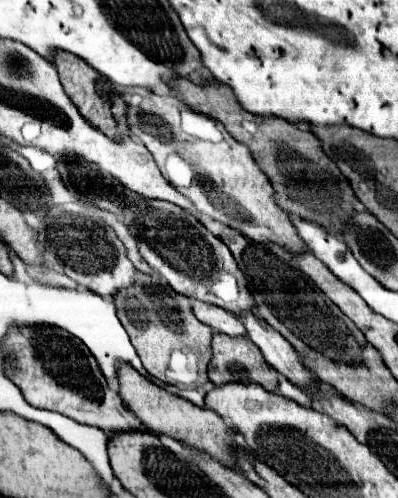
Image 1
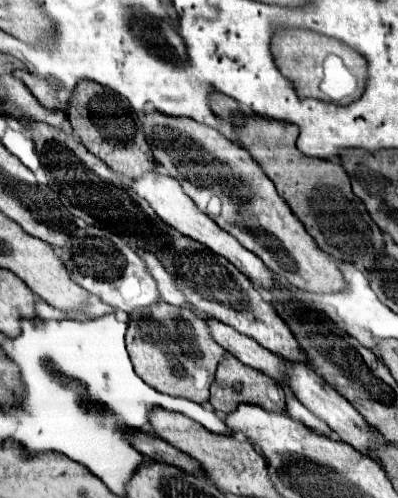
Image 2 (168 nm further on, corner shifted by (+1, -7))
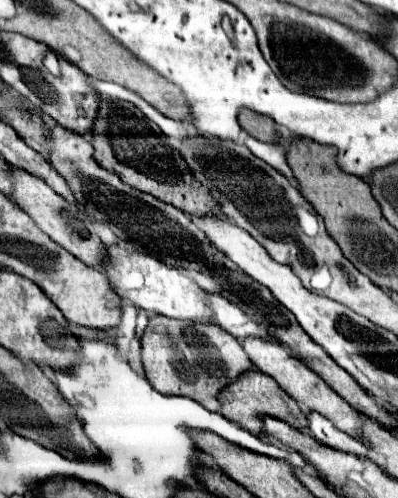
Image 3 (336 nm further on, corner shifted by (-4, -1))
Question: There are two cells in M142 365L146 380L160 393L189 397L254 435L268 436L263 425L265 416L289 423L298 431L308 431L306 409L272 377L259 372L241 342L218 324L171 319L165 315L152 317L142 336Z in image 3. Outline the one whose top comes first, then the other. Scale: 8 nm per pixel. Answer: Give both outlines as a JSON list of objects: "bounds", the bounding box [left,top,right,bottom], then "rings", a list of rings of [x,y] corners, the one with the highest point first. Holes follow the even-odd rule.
[{"bounds":[142,315,257,412],"rings":[[[158,315],[150,319],[142,336],[143,373],[150,386],[165,395],[189,397],[205,409],[220,412],[218,395],[243,374],[257,371],[236,337],[218,324],[171,319]]]},{"bounds":[218,371,308,436],"rings":[[[257,371],[248,372],[242,375],[234,383],[228,384],[218,395],[221,404],[219,413],[229,419],[242,429],[257,436],[268,436],[263,418],[274,417],[282,422],[289,423],[291,428],[298,431],[308,431],[308,420],[306,409],[299,405],[295,399],[290,397],[272,377]]]}]

